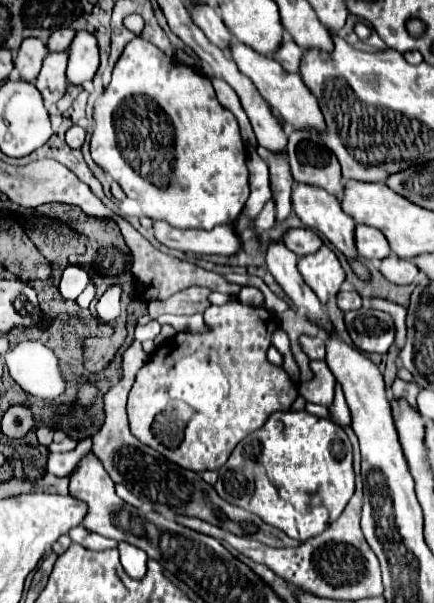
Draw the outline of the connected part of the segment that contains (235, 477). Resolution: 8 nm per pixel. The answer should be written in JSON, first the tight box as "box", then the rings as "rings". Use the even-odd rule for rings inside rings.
{"box":[214,410,354,540],"rings":[[[304,410],[274,412],[262,428],[246,436],[232,452],[228,462],[218,470],[218,482],[214,490],[226,502],[240,506],[260,516],[266,524],[280,528],[294,540],[308,540],[324,532],[344,510],[354,494],[354,470],[352,470],[352,446],[346,432],[326,418],[316,418]]]}

